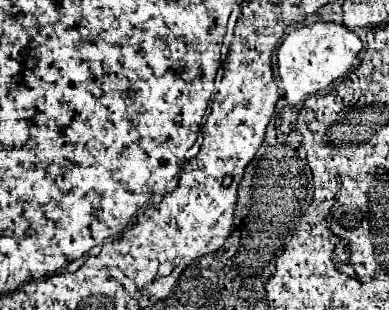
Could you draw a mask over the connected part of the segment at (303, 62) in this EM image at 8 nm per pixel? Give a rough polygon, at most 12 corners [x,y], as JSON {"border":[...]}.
{"border":[[345,25],[293,29],[277,51],[289,103],[353,69],[361,39]]}

